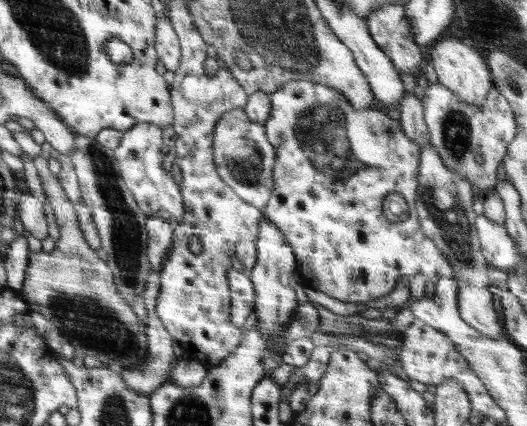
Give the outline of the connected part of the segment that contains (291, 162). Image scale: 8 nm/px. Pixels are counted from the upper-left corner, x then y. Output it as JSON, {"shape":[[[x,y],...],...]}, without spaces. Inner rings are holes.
{"shape":[[[297,80],[284,83],[279,89],[271,95],[271,113],[265,120],[265,133],[267,140],[273,145],[276,152],[274,169],[272,174],[273,188],[270,194],[270,200],[264,208],[263,217],[267,217],[283,233],[287,242],[291,244],[293,253],[297,262],[297,274],[299,281],[303,286],[325,293],[325,295],[341,300],[344,303],[366,303],[374,301],[377,298],[387,296],[394,291],[397,280],[401,275],[415,275],[422,273],[429,281],[436,279],[454,279],[453,267],[449,260],[445,258],[443,252],[439,251],[437,244],[425,237],[418,221],[416,211],[416,188],[418,185],[418,167],[420,159],[420,147],[413,139],[405,135],[400,121],[392,119],[386,111],[379,105],[369,106],[357,110],[349,103],[346,97],[331,86],[317,83],[309,80]],[[391,192],[401,194],[411,207],[411,217],[399,223],[391,223],[382,213],[382,203],[384,198]]]}

